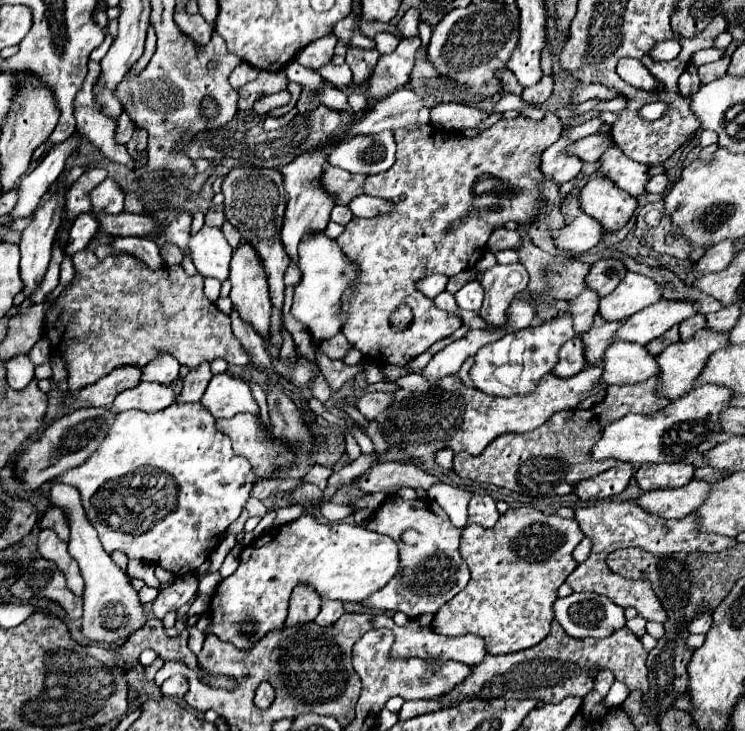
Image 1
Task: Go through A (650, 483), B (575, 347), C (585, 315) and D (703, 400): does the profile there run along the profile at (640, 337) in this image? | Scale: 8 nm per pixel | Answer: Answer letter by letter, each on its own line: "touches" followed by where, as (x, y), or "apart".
A: apart
B: apart
C: apart
D: apart

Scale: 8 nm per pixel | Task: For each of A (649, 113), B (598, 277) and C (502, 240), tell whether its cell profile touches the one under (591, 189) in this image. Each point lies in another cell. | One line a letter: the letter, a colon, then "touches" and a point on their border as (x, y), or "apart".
A: apart
B: apart
C: apart

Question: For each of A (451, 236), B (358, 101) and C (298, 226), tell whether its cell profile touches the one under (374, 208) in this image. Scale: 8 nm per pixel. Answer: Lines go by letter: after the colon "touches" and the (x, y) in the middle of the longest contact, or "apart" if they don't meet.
A: touches (380, 213)
B: apart
C: apart

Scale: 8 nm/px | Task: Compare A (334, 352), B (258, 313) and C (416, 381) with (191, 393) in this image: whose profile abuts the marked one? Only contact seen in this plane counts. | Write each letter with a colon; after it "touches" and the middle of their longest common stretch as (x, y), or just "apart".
A: apart
B: apart
C: apart

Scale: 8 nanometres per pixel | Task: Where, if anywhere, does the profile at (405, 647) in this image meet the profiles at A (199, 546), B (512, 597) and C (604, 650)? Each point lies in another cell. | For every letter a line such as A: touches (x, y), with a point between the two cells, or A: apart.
A: apart
B: touches (460, 635)
C: touches (480, 661)

